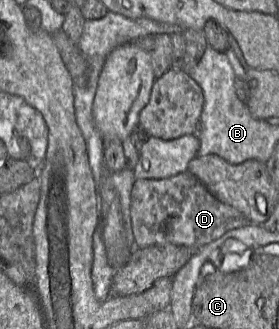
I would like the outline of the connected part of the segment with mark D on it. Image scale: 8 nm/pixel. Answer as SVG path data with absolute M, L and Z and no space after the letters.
M190 172L164 179L136 179L130 215L135 247L174 244L199 249L229 230L251 224L237 209L219 201Z

